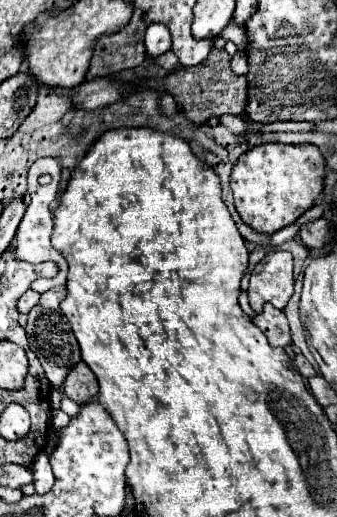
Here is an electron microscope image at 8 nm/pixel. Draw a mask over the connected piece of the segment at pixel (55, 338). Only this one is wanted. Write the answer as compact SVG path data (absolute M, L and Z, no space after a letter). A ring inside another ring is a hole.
M54 288L42 294L40 302L36 304L34 310L30 310L28 314L28 324L26 324L26 336L30 342L30 350L38 356L46 378L50 380L50 384L54 388L62 386L66 374L70 372L70 368L74 368L74 364L80 362L80 346L68 326L66 316L60 310L60 302L66 298L66 288Z

